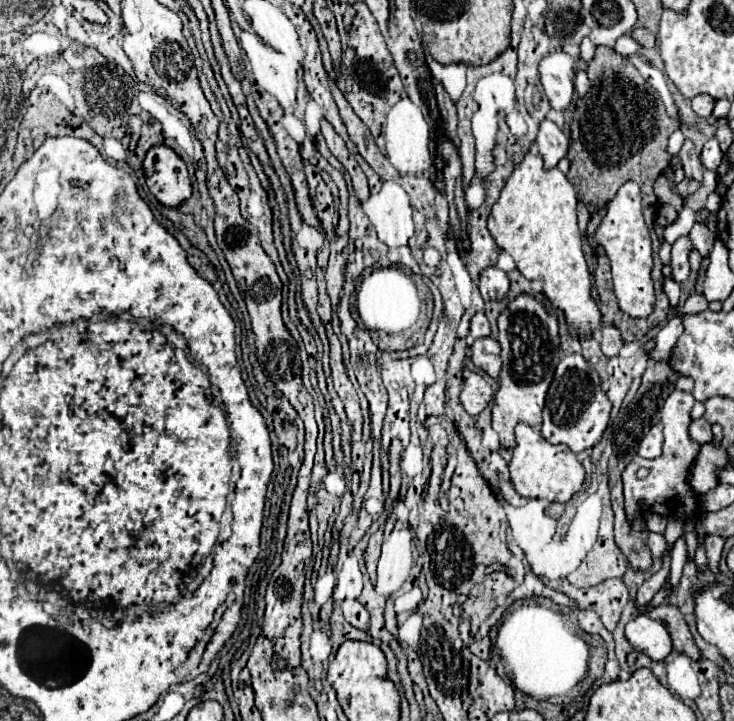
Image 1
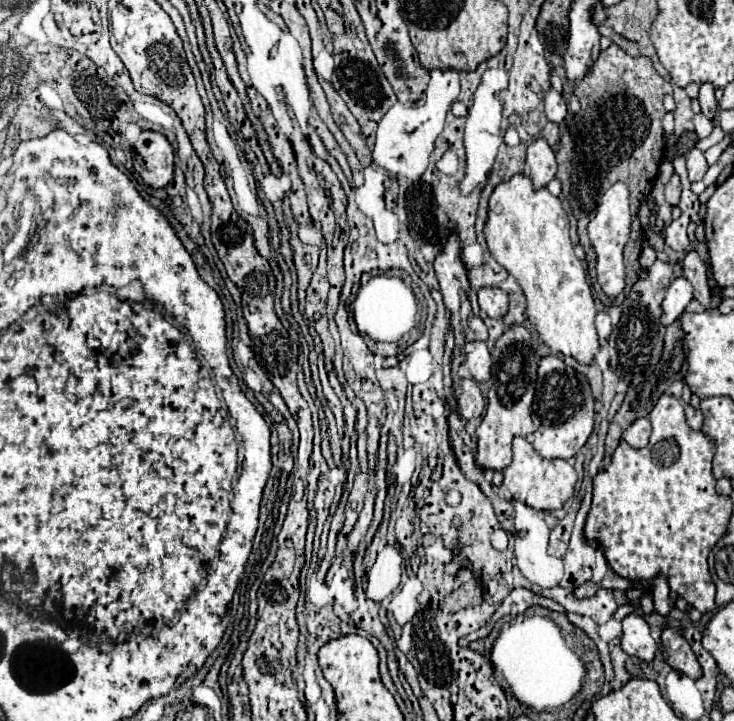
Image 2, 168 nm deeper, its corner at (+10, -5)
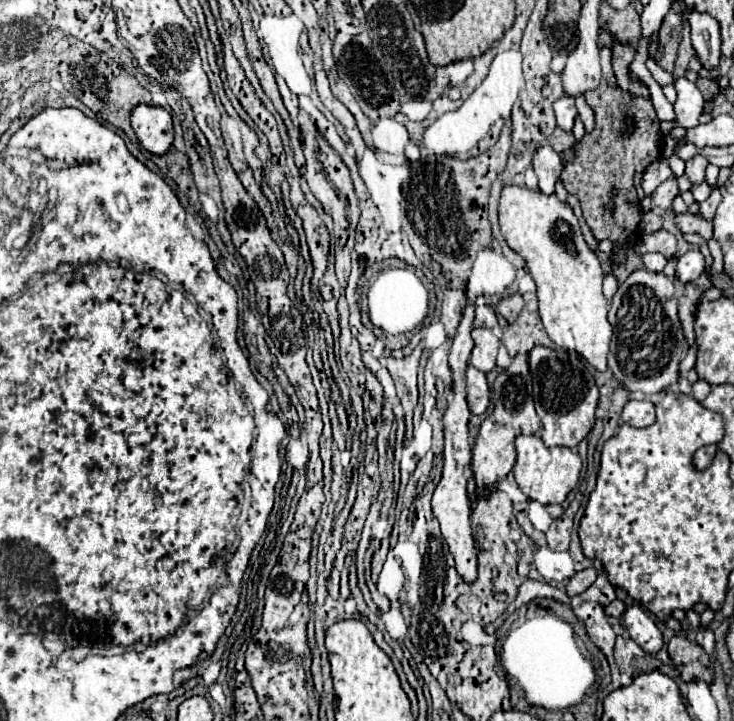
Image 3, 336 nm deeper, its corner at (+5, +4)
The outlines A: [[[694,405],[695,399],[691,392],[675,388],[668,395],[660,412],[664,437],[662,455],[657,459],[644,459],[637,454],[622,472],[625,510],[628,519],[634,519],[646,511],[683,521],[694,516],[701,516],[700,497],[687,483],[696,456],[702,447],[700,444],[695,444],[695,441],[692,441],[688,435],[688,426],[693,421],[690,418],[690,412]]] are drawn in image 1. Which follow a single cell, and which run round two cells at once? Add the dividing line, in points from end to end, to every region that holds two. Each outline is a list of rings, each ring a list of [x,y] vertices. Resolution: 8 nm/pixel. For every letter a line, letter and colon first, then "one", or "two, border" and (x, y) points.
A: one

